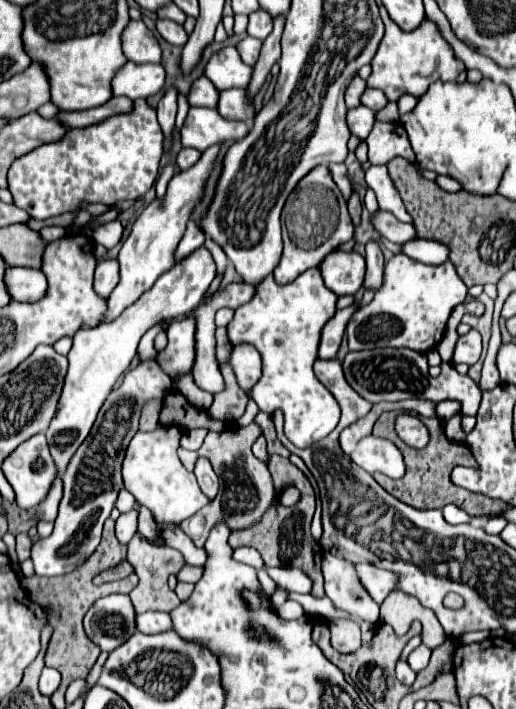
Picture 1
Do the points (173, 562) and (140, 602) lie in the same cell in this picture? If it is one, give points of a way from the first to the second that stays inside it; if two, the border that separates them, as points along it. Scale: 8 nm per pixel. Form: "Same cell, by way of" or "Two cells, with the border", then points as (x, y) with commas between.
Same cell, by way of (145, 587)

